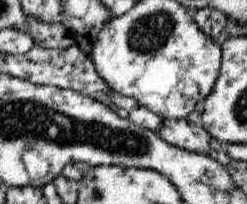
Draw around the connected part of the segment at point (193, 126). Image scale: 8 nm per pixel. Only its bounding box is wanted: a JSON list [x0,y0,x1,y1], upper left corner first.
[158,119,231,164]

